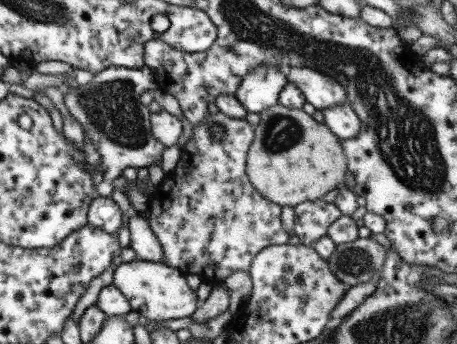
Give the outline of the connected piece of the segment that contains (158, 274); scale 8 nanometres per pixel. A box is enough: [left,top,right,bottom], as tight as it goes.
[113,258,199,320]

